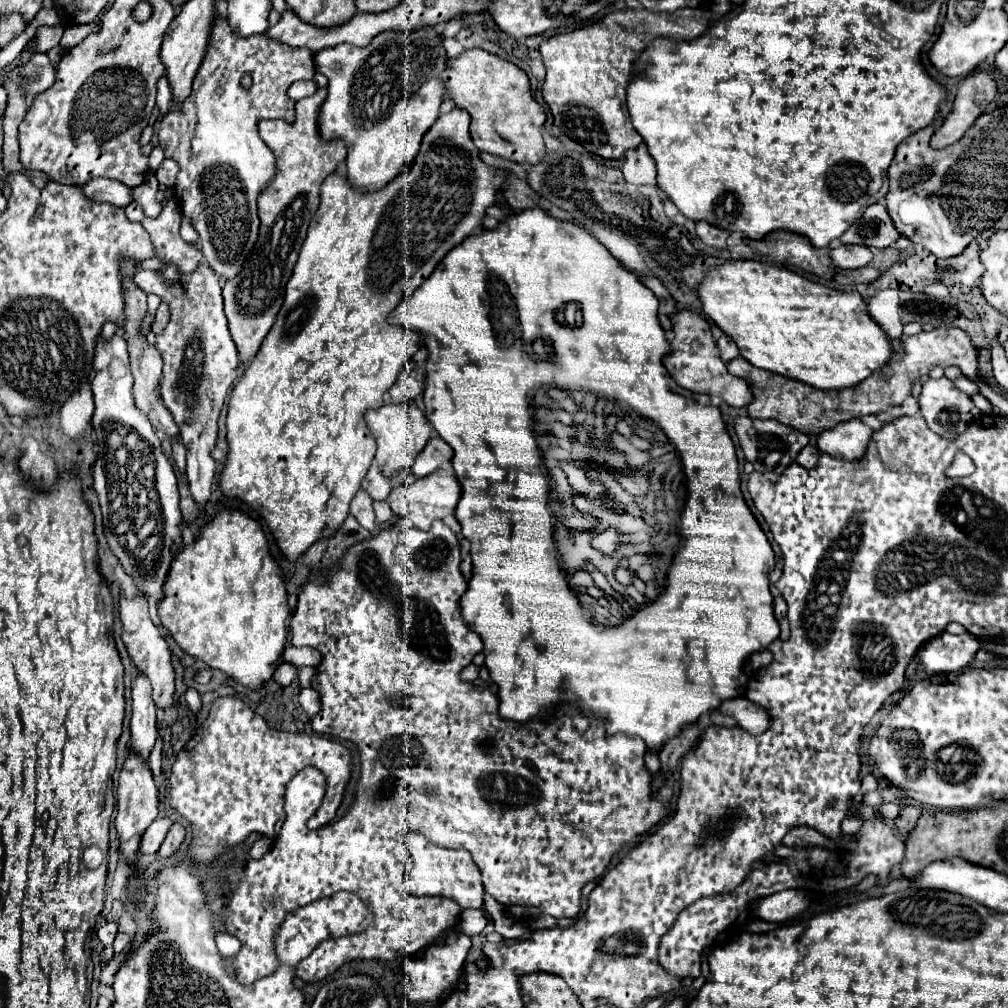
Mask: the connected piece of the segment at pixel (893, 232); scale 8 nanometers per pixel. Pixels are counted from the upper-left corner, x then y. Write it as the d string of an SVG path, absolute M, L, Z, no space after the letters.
M873 204L863 212L855 224L841 236L843 244L865 244L873 248L887 248L899 240L899 232L885 208L885 204Z

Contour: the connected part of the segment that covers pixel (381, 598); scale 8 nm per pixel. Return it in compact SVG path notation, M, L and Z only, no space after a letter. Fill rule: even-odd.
M441 520L435 522L431 526L431 530L427 530L427 532L417 530L413 526L403 528L403 526L395 524L387 530L381 530L377 536L371 536L371 538L359 542L359 544L353 544L335 568L315 572L315 578L301 588L299 600L297 600L297 610L295 610L295 614L291 618L291 624L289 624L289 628L293 632L291 644L293 646L311 646L311 648L319 650L319 654L321 654L321 664L317 668L317 674L313 676L313 688L321 694L321 712L315 718L311 718L311 728L317 734L327 734L327 736L333 736L333 738L337 736L341 740L351 740L357 746L359 756L361 756L361 778L355 786L355 800L353 800L351 808L345 812L345 816L341 820L333 822L333 824L327 824L327 826L319 828L319 830L310 830L306 823L323 800L325 776L317 768L305 768L305 770L297 772L295 778L287 784L284 803L285 824L281 828L279 836L275 838L273 848L261 860L249 860L247 868L243 872L241 872L241 866L233 866L233 868L223 870L223 876L227 878L225 892L229 894L227 914L225 914L225 928L243 946L241 952L235 958L227 958L227 968L229 968L229 972L233 972L237 976L237 980L241 984L251 984L251 982L255 982L263 976L273 974L279 968L279 958L275 954L275 934L277 934L277 930L279 930L279 926L281 926L281 922L285 920L287 914L291 914L299 906L307 906L307 904L311 904L319 898L331 896L331 894L341 890L349 890L349 892L359 894L367 902L371 912L375 914L375 920L361 934L321 942L317 946L317 950L313 950L311 956L301 960L295 968L295 974L305 982L319 982L319 980L335 974L343 964L353 962L353 960L395 960L403 954L417 954L423 948L429 948L443 934L451 932L457 926L457 919L462 911L455 901L445 897L413 897L414 901L403 901L405 896L395 890L397 888L395 884L403 882L403 876L405 876L407 868L411 866L411 854L405 848L405 832L411 832L411 830L421 832L423 836L427 836L427 840L435 842L437 846L441 844L441 848L469 850L475 864L481 870L485 892L489 892L489 896L493 896L499 904L505 904L513 914L521 916L521 914L527 914L529 910L535 910L539 914L549 914L549 916L561 920L561 918L577 918L581 914L581 890L583 890L583 886L603 874L605 866L609 864L611 856L615 854L615 850L619 850L621 844L629 842L633 836L639 836L639 834L647 832L653 824L657 824L661 818L667 816L669 808L651 798L651 786L649 786L651 776L649 776L649 772L645 768L645 762L643 762L643 756L645 756L643 740L631 738L631 736L625 736L625 734L607 734L603 722L585 718L583 714L579 714L569 704L561 704L561 708L557 708L555 716L549 722L537 720L535 730L531 726L505 722L505 720L499 718L499 712L497 712L499 700L497 700L495 694L491 694L489 690L479 690L471 682L463 682L459 678L459 672L473 660L473 656L477 652L483 650L481 638L475 632L471 632L461 620L459 598L467 590L467 582L465 582L465 578L459 570L459 564L461 564L459 540ZM405 696L409 696L409 706L399 708L397 700L401 700Z

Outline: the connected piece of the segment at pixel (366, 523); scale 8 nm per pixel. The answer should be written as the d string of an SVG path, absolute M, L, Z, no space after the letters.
M359 490L351 502L351 514L359 520L365 530L375 528L375 514L373 514L373 500L367 496L365 490Z

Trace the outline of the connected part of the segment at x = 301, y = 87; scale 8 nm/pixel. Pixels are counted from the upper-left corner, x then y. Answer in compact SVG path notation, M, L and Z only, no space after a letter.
M299 80L299 82L293 82L293 84L289 86L287 96L289 96L293 102L297 102L297 100L301 100L301 98L313 96L315 90L317 90L315 82L311 82L311 80Z

